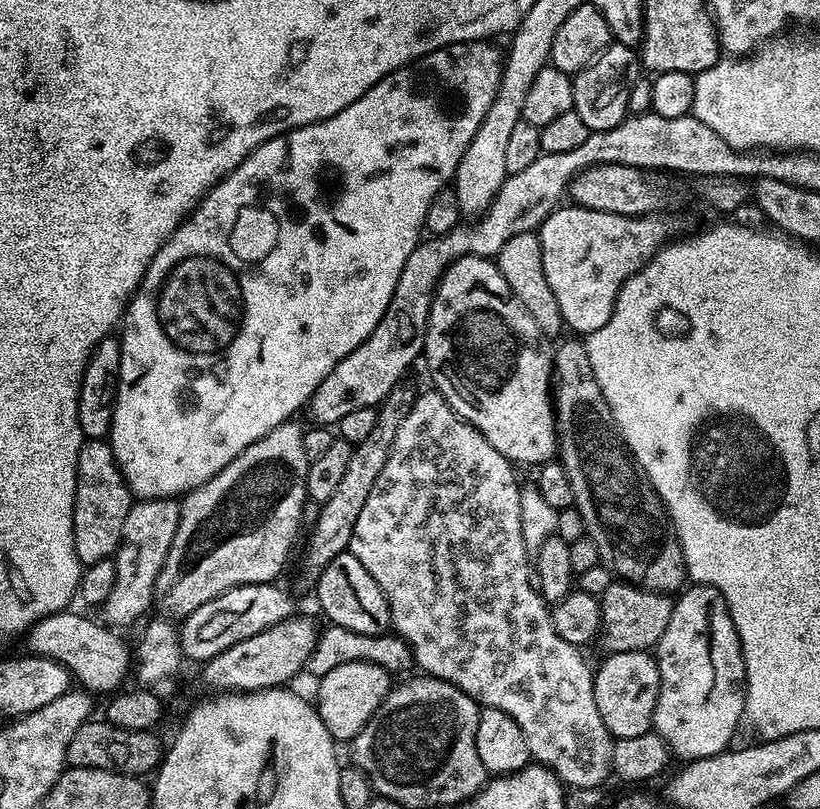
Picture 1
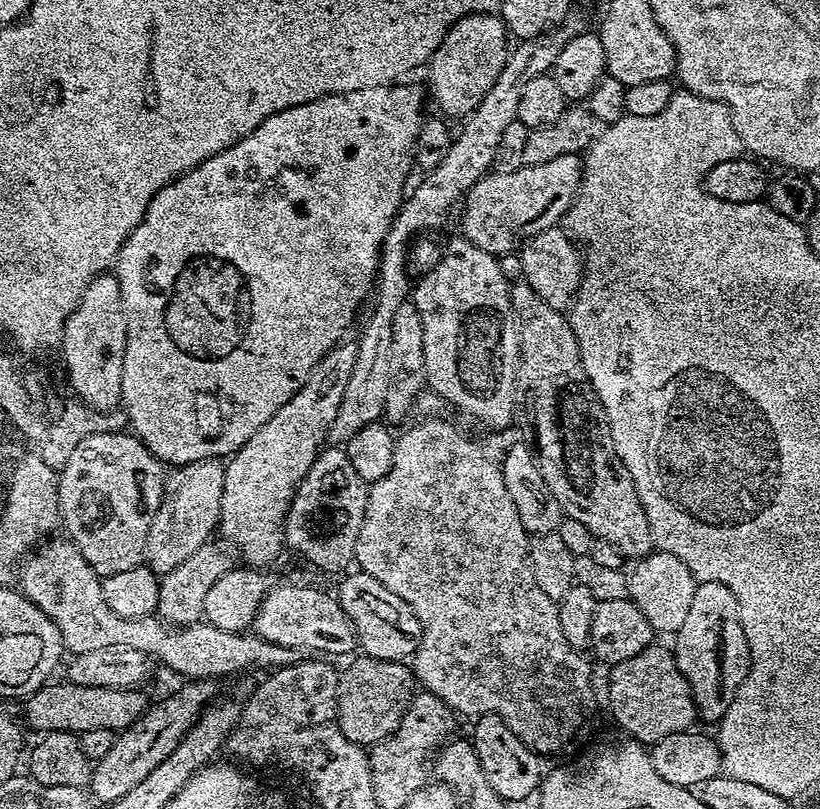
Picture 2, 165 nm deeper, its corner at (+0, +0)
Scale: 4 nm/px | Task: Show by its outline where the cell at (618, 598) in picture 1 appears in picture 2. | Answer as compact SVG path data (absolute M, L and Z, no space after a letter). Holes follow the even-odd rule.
M653 550L648 556L637 559L635 564L636 569L626 579L627 595L646 616L656 634L675 634L682 622L686 622L686 614L690 614L698 581L692 577L691 570L686 562L682 562L682 558L663 550Z

